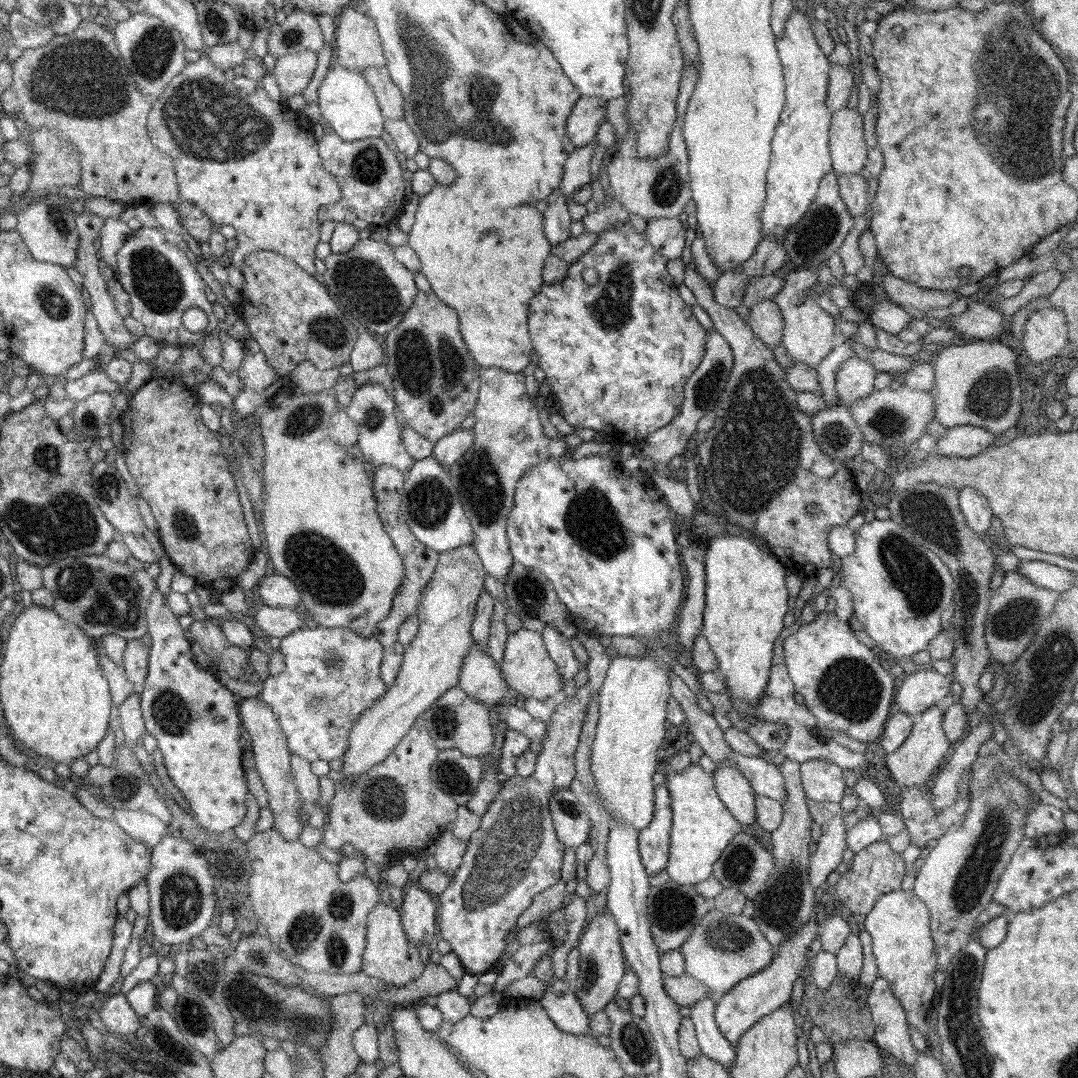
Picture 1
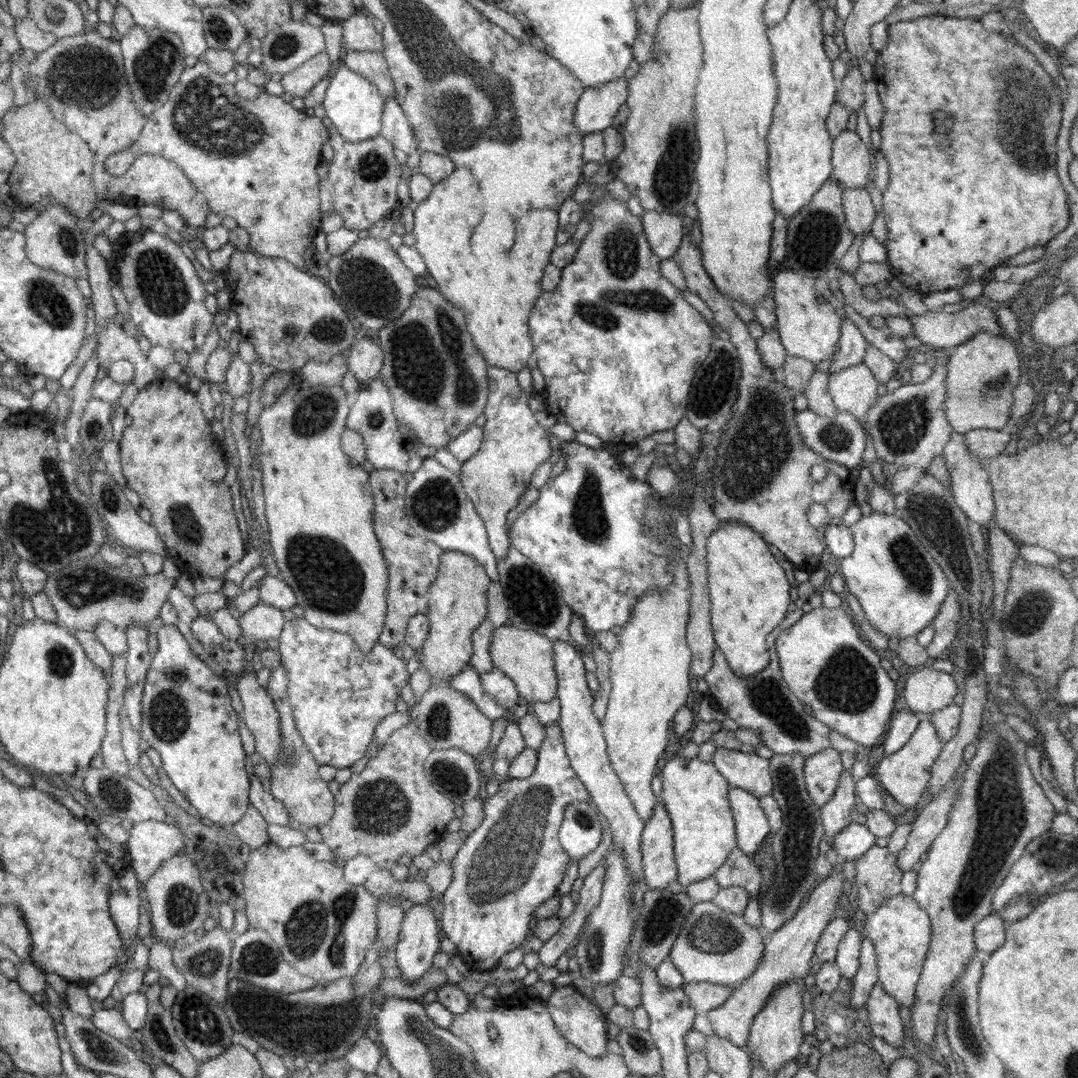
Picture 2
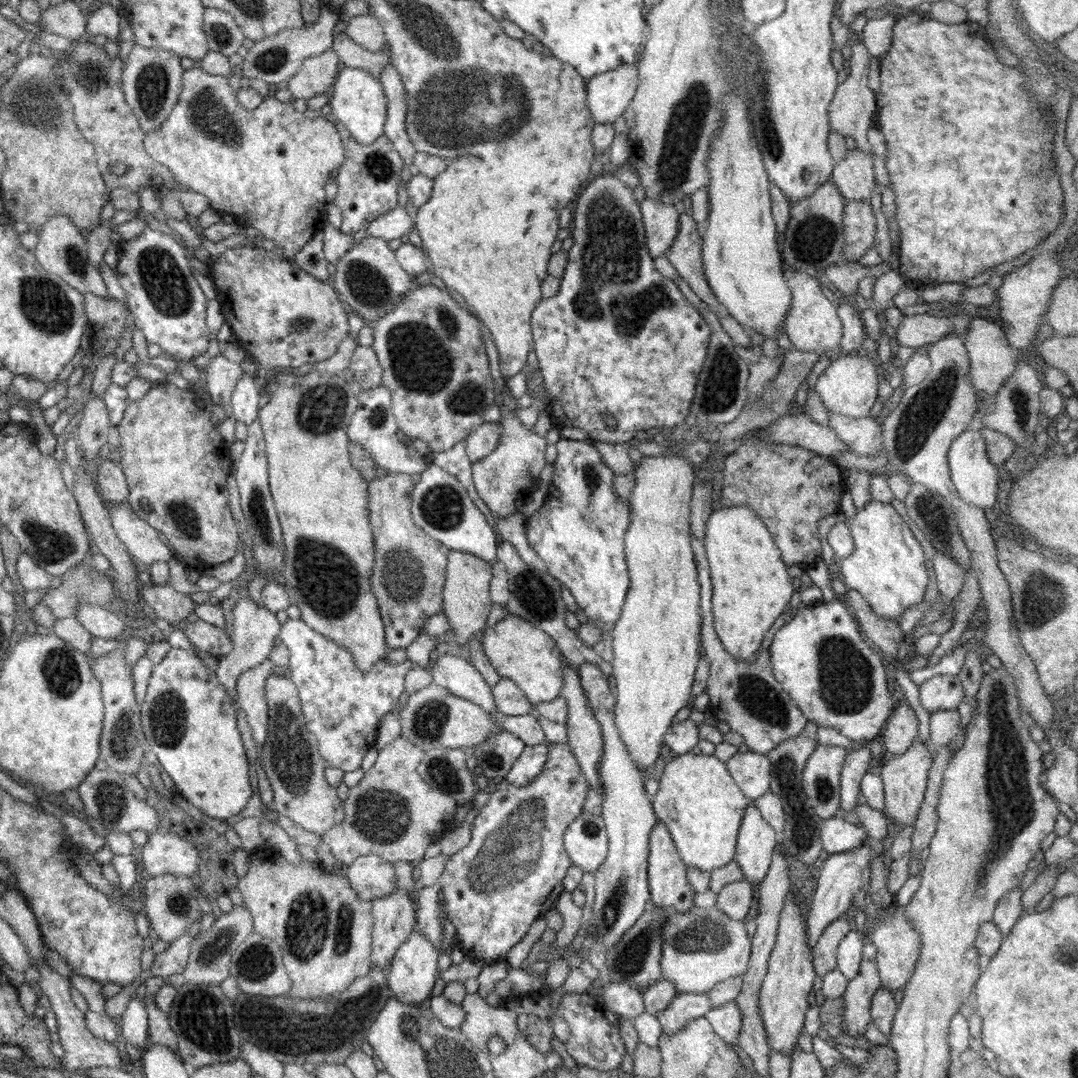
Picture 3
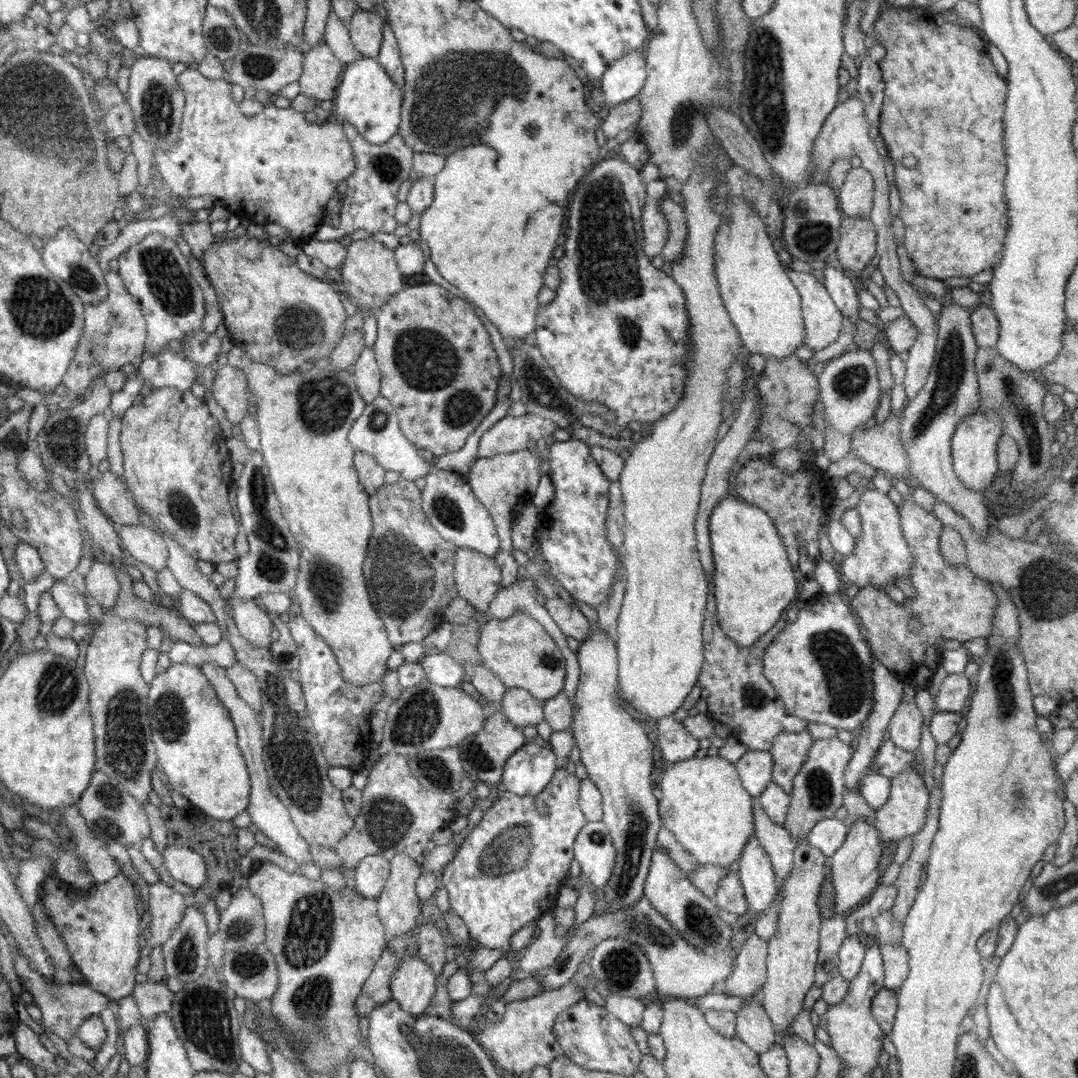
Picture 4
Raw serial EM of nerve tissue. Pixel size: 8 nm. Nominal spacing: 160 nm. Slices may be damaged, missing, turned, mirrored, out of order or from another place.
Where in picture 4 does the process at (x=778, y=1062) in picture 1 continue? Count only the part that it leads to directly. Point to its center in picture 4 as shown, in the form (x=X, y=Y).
(x=792, y=955)

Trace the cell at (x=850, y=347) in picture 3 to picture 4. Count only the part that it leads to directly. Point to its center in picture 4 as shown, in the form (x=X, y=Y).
(x=844, y=294)

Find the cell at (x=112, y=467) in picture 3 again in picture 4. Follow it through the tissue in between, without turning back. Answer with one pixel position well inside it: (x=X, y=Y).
(x=110, y=491)

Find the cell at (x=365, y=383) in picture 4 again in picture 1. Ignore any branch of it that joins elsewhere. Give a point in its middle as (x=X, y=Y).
(x=367, y=353)

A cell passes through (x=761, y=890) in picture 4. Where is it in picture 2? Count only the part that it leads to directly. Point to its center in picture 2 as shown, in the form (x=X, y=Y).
(x=752, y=830)

